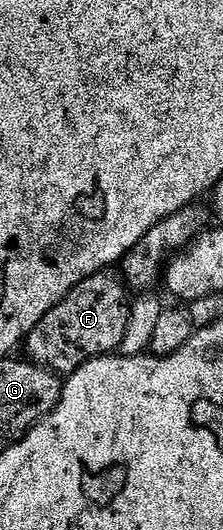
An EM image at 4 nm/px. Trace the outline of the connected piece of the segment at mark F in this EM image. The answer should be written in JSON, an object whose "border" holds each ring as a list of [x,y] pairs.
{"border":[[[98,271],[92,277],[80,281],[80,285],[76,285],[68,293],[68,297],[64,297],[64,301],[60,301],[55,307],[48,309],[48,313],[44,313],[44,317],[40,317],[40,321],[32,329],[32,333],[27,335],[24,340],[24,351],[27,351],[25,354],[39,367],[45,367],[46,370],[53,371],[59,377],[68,377],[90,359],[113,355],[121,348],[124,329],[128,327],[131,300],[126,299],[128,288],[125,282],[117,274],[114,274],[115,276],[110,274],[114,273]]]}

